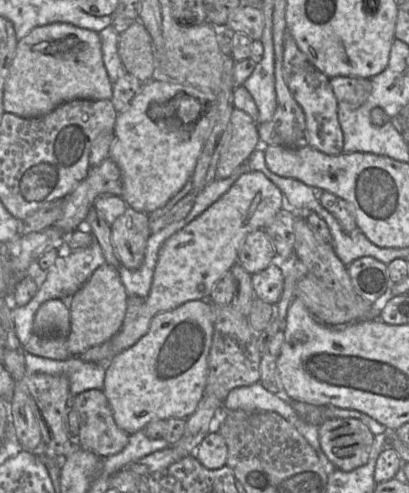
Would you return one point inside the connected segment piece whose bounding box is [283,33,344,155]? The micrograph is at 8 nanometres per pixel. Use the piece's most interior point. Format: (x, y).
(312, 90)

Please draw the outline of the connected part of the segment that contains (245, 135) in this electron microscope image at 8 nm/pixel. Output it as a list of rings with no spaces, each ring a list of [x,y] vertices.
[[[234,108],[230,118],[229,139],[216,168],[216,177],[229,177],[260,146],[258,124],[246,112]]]

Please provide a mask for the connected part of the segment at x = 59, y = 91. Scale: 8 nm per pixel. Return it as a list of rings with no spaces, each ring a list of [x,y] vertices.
[[[52,23],[34,28],[18,41],[4,84],[3,108],[22,118],[42,117],[71,100],[111,99],[112,85],[103,63],[99,34],[67,23]]]

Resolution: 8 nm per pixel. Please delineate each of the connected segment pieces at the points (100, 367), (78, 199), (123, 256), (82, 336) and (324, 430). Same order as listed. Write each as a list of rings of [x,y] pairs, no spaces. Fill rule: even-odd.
[[[36,355],[25,358],[27,373],[63,375],[69,381],[71,397],[91,389],[103,389],[106,363],[90,363],[79,357],[53,360]]]
[[[110,158],[105,159],[64,198],[62,214],[52,226],[65,232],[81,228],[95,200],[105,194],[121,196],[121,187],[118,166]]]
[[[127,207],[111,225],[111,232],[112,244],[121,265],[131,270],[140,268],[151,235],[149,215]]]
[[[103,264],[68,299],[70,330],[66,336],[67,349],[72,356],[79,356],[87,349],[110,340],[123,326],[128,294],[117,267]]]
[[[356,418],[325,420],[319,426],[321,447],[328,459],[342,471],[352,471],[369,458],[375,435]]]

